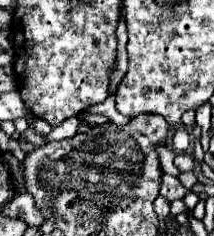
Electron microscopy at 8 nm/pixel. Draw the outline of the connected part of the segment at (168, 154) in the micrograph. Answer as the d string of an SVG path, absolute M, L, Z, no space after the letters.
M160 145L158 147L158 153L160 153L160 161L162 161L163 172L174 177L178 177L180 171L174 166L174 149L170 149L168 145Z

